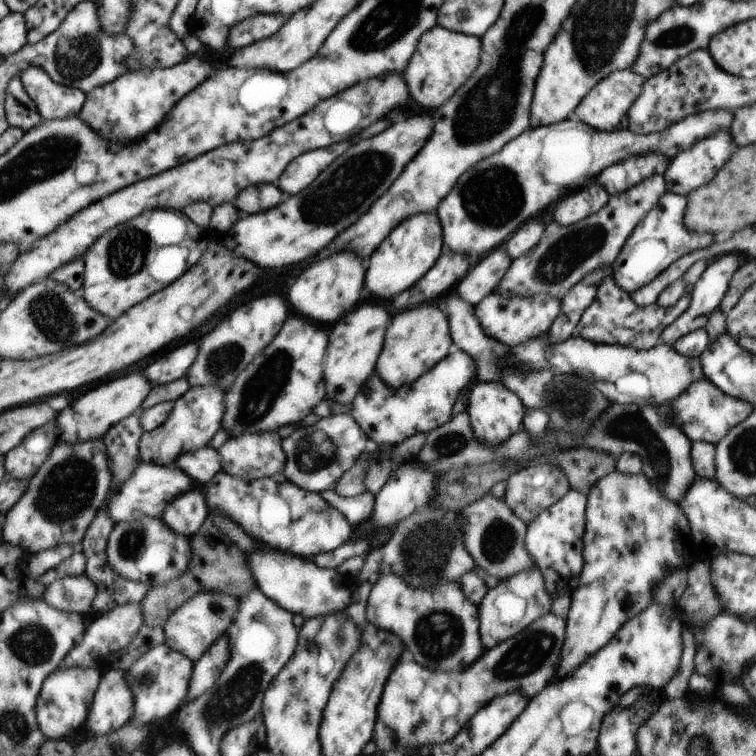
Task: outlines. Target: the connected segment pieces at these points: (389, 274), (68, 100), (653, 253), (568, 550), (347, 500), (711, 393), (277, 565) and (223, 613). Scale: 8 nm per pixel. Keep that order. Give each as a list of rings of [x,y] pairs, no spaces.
[[[433,211],[407,217],[366,259],[367,292],[379,300],[391,300],[399,292],[413,286],[434,265],[442,251],[442,227]]]
[[[41,67],[25,69],[20,77],[43,120],[80,116],[87,100],[86,92],[55,82]]]
[[[665,192],[659,197],[658,204],[654,206],[655,210],[651,209],[651,214],[646,214],[642,218],[643,222],[638,222],[639,230],[631,234],[631,242],[627,242],[627,250],[623,250],[623,254],[619,254],[619,262],[615,262],[615,266],[609,266],[608,269],[611,278],[621,290],[631,295],[643,285],[653,281],[654,277],[679,257],[697,249],[707,249],[714,244],[717,240],[715,234],[695,232],[681,224],[685,206],[687,206],[687,200],[683,195]]]
[[[570,489],[565,496],[561,497],[555,506],[551,505],[551,510],[547,514],[538,514],[529,524],[526,525],[525,547],[530,557],[534,559],[534,566],[543,575],[546,591],[551,598],[563,596],[568,597],[577,588],[579,573],[582,570],[582,536],[585,532],[585,510],[586,495]]]
[[[325,490],[325,492],[319,492],[319,495],[331,507],[341,512],[353,528],[363,524],[370,517],[374,504],[374,494],[369,491],[363,491],[354,497],[340,497],[334,490]]]
[[[705,378],[692,382],[686,393],[673,399],[671,406],[673,406],[675,422],[681,426],[681,430],[685,432],[685,436],[690,440],[691,444],[695,441],[705,441],[716,445],[735,425],[745,421],[753,412],[752,406],[749,406],[747,402],[723,394]]]
[[[265,546],[260,552],[245,556],[249,556],[249,568],[257,590],[292,615],[299,614],[303,619],[332,616],[343,611],[351,600],[351,595],[344,588],[343,577],[335,570],[317,568],[311,559],[299,560],[299,556],[293,558]]]
[[[203,591],[194,594],[180,604],[164,622],[164,644],[182,655],[186,655],[193,663],[201,660],[209,651],[213,642],[223,636],[230,628],[235,614],[238,612],[239,597],[217,591]]]

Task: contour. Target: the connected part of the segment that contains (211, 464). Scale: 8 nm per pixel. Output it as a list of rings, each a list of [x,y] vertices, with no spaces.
[[[210,445],[202,449],[182,454],[174,466],[180,468],[186,475],[199,482],[211,481],[222,470],[218,451]]]

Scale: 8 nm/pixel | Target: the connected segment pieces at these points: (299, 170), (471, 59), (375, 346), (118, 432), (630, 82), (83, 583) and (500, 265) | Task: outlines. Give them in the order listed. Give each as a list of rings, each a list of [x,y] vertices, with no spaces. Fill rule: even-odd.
[[[341,141],[295,157],[278,178],[277,188],[285,195],[296,195],[301,192],[307,185],[313,184],[318,174],[333,164],[337,157],[345,153],[353,141]]]
[[[438,24],[426,30],[405,68],[405,81],[411,98],[425,108],[439,108],[443,102],[449,101],[453,92],[471,76],[479,64],[479,50],[482,50],[482,43],[476,36],[453,32]]]
[[[367,302],[357,310],[352,310],[351,314],[347,314],[347,318],[343,318],[343,322],[337,322],[331,328],[331,344],[327,346],[325,362],[323,362],[325,398],[348,406],[358,396],[368,379],[367,376],[373,375],[373,368],[377,368],[375,360],[378,360],[381,342],[384,342],[383,334],[386,334],[387,320],[389,316],[385,306]]]
[[[138,412],[114,426],[104,438],[110,458],[110,471],[114,475],[113,488],[127,482],[138,465],[138,440],[145,433]]]
[[[629,69],[608,74],[579,101],[573,116],[598,131],[613,132],[627,129],[630,106],[634,104],[639,93],[642,92],[642,86],[646,84],[646,80],[643,75],[635,74],[635,71]]]
[[[85,574],[65,577],[50,584],[43,600],[59,610],[85,616],[92,612],[97,595],[97,585]]]
[[[503,246],[494,248],[485,257],[477,260],[475,266],[467,269],[461,282],[455,286],[457,296],[474,307],[489,293],[494,292],[511,261]]]

